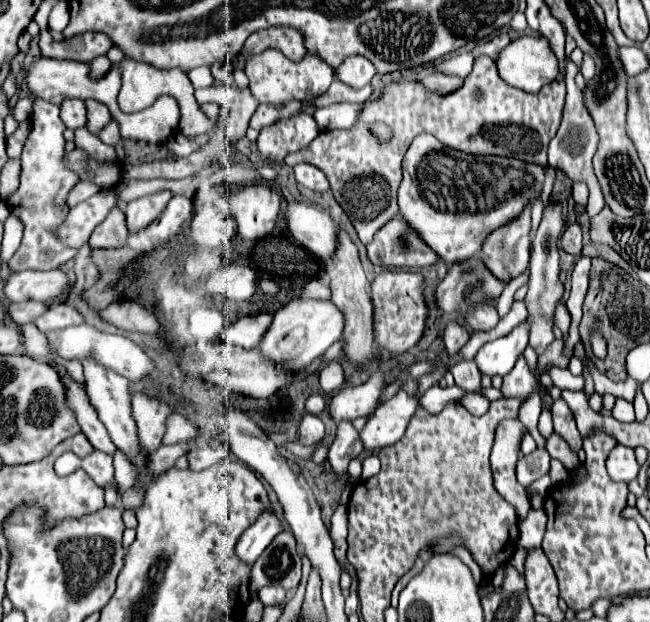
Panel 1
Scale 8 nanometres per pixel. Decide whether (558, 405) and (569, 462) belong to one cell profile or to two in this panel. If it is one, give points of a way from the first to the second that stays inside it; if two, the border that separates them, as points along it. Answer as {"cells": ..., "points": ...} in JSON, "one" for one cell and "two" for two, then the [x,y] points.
{"cells":"two","points":[[555,433],[559,434],[559,436],[562,436],[569,443],[569,446],[571,446],[571,448],[577,453]]}

